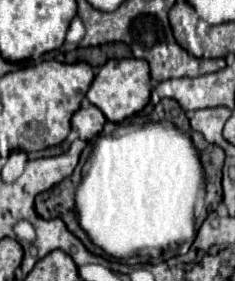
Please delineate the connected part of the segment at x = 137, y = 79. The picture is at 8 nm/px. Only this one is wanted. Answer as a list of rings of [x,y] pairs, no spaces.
[[[120,58],[120,60],[108,60],[98,76],[94,78],[90,90],[88,90],[88,100],[102,110],[102,114],[110,120],[110,122],[120,122],[136,112],[140,112],[148,100],[150,100],[150,68],[146,60],[138,60],[138,58]]]

